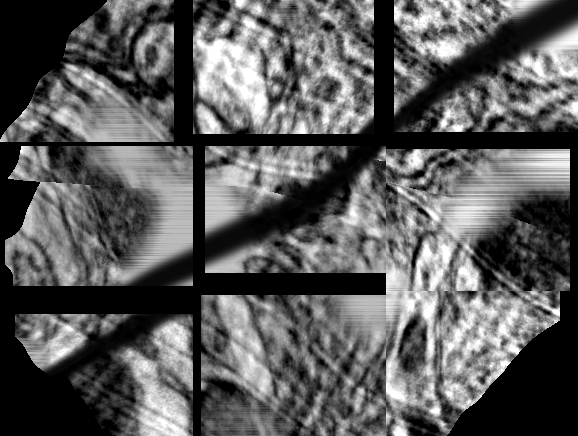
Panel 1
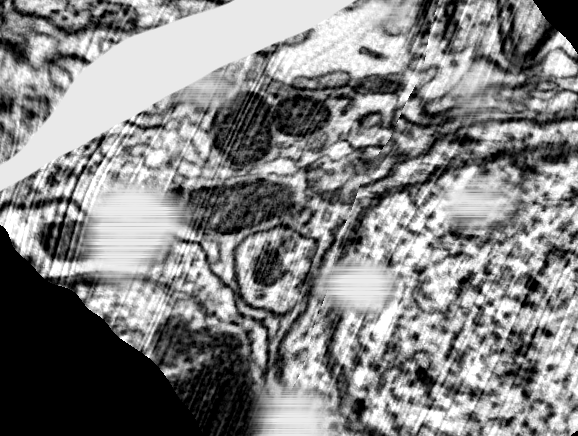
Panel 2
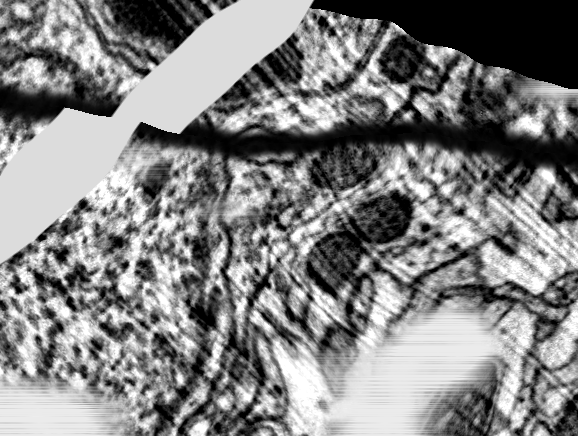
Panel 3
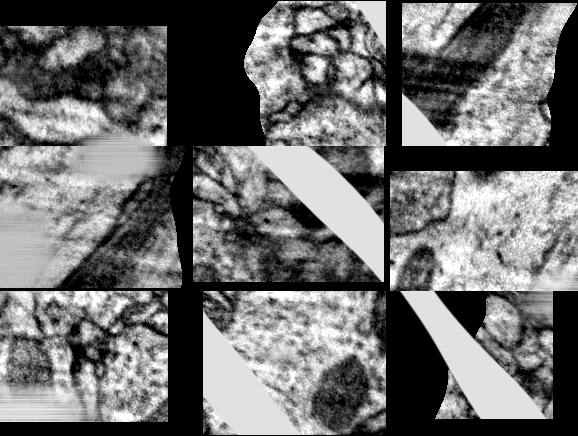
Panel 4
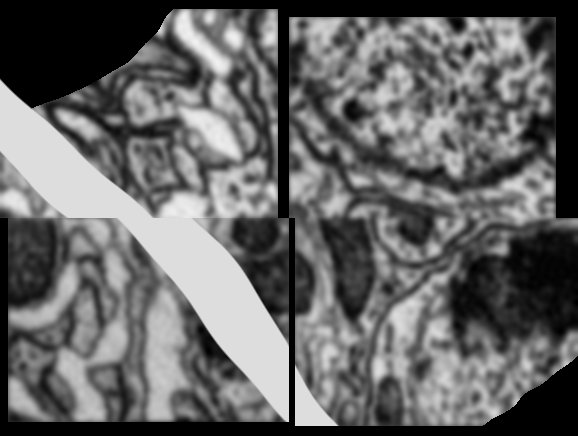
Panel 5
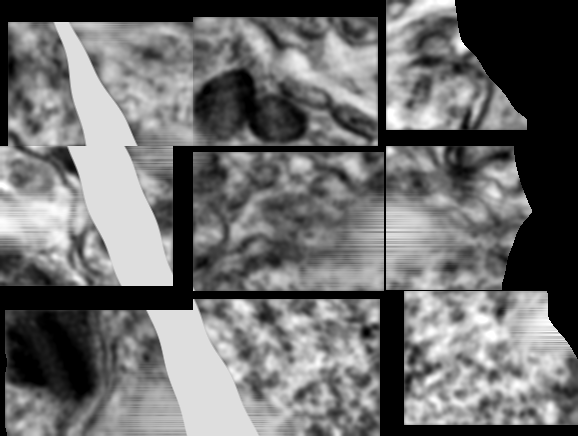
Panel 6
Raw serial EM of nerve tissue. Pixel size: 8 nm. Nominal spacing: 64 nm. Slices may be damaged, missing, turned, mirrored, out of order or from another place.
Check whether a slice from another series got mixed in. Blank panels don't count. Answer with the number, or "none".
4

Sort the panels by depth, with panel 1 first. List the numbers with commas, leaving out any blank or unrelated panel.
1, 5, 2, 6, 3

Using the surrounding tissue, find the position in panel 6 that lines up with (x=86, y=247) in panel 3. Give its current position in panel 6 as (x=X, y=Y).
(x=346, y=360)

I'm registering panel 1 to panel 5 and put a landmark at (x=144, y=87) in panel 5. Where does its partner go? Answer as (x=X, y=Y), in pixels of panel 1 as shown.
(x=155, y=31)

